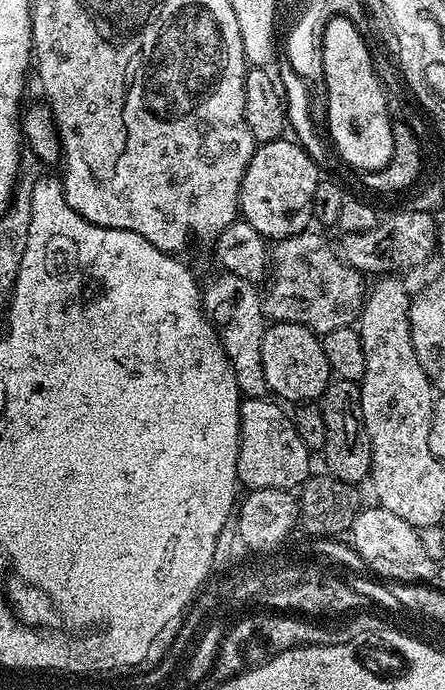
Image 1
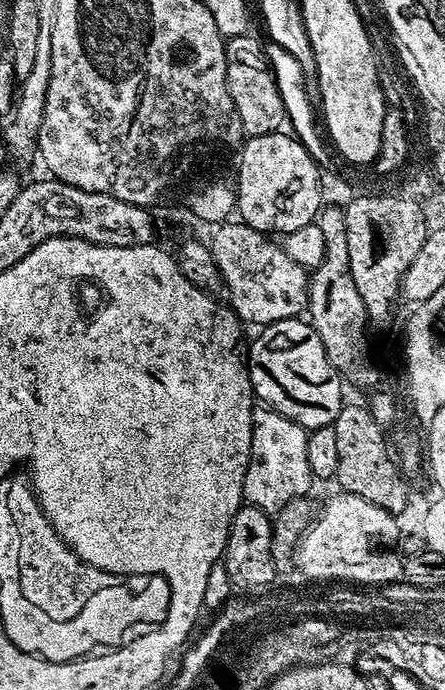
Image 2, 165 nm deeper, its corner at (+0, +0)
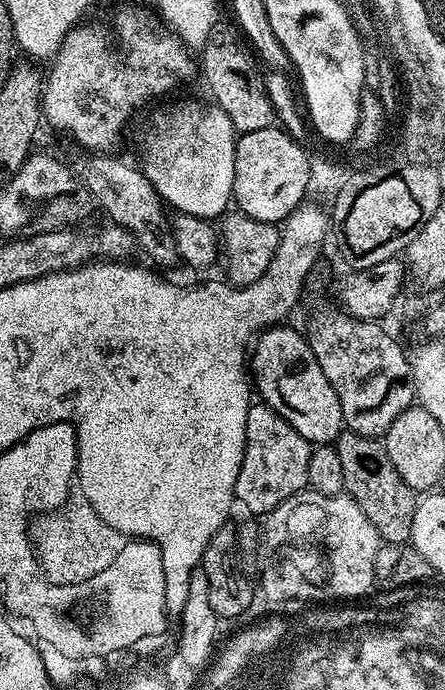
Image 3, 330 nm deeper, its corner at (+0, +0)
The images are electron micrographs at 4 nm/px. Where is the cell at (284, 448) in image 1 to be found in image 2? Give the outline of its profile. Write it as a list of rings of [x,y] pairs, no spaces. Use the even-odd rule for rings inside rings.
[[[256,406],[252,410],[252,437],[250,438],[250,462],[246,466],[246,478],[244,479],[244,500],[253,504],[255,508],[260,508],[269,514],[275,514],[285,506],[286,502],[291,502],[299,496],[307,497],[314,485],[314,477],[310,470],[310,462],[306,459],[306,442],[308,441],[309,429],[298,426],[298,422],[294,422],[290,418],[286,418],[282,414],[278,414],[273,408],[267,406]]]

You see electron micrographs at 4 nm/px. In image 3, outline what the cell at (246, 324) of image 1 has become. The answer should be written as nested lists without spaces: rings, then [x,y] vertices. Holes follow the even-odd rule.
[[[93,153],[87,156],[89,157],[78,167],[78,176],[85,191],[89,191],[108,214],[107,219],[131,232],[136,238],[139,251],[144,251],[153,260],[153,265],[177,263],[178,251],[172,233],[172,221],[164,201],[160,199],[151,182],[144,177],[143,171],[116,158],[114,154]]]

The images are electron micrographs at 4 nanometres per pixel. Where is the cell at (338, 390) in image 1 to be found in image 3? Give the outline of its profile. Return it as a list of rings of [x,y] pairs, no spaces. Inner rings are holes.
[[[347,430],[340,433],[334,447],[342,462],[344,491],[357,506],[370,518],[370,526],[386,544],[404,546],[411,541],[414,514],[418,503],[418,493],[394,470],[390,454],[386,454],[383,443],[371,436],[363,436]]]

